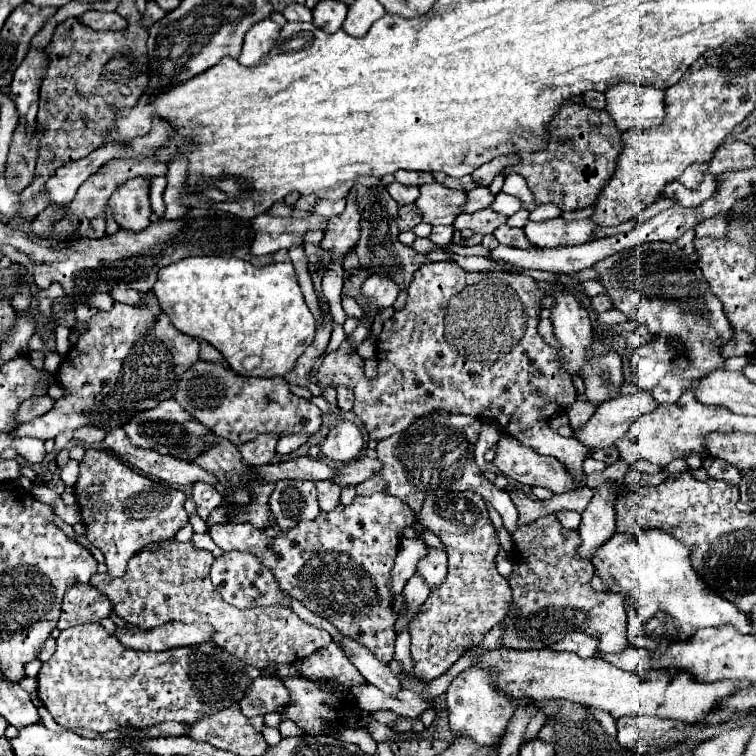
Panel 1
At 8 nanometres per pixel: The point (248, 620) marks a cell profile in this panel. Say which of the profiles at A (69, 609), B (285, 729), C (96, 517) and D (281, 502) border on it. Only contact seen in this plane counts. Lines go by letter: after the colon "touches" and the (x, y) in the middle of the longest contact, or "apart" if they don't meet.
A: touches (103, 593)
B: apart
C: touches (126, 565)
D: apart

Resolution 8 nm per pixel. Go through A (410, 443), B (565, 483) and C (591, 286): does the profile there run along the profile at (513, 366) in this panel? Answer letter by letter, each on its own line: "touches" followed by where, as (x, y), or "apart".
A: touches (430, 413)
B: touches (542, 454)
C: apart

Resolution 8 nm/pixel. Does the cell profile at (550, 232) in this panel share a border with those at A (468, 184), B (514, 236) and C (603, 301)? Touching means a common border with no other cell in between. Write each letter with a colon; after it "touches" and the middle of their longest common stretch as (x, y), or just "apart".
A: apart
B: touches (528, 239)
C: apart

